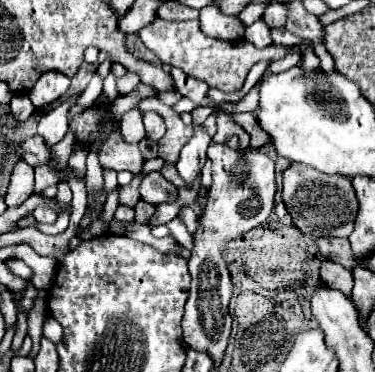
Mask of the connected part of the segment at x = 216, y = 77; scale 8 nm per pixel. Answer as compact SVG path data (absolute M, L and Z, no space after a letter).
M155 18L147 28L139 30L141 42L155 52L163 64L177 66L181 68L187 76L193 76L197 80L203 80L209 84L209 88L219 88L223 92L235 92L243 86L247 72L251 66L259 60L279 60L285 56L289 46L273 44L263 50L255 48L253 44L241 40L241 42L223 42L209 38L201 32L199 20L189 20L189 22L169 22L163 18Z

